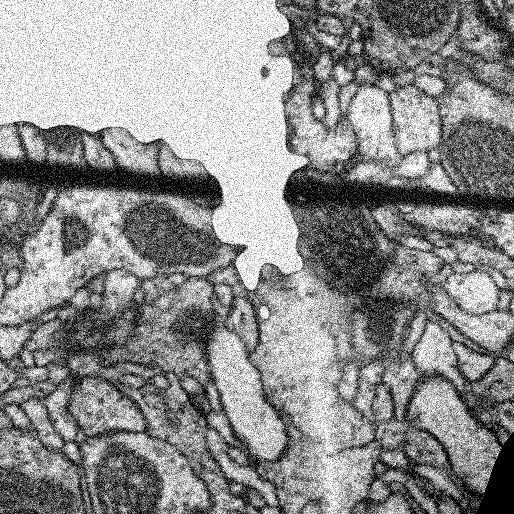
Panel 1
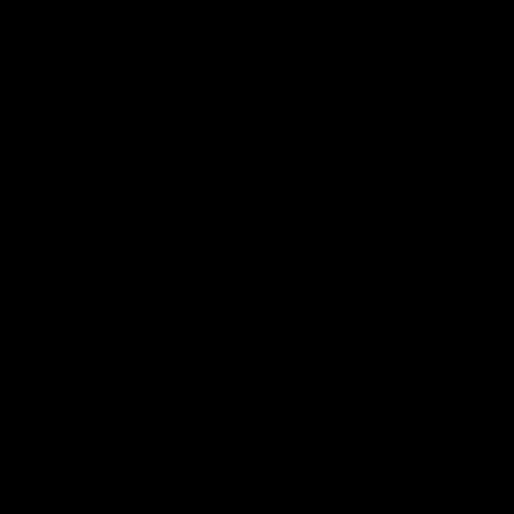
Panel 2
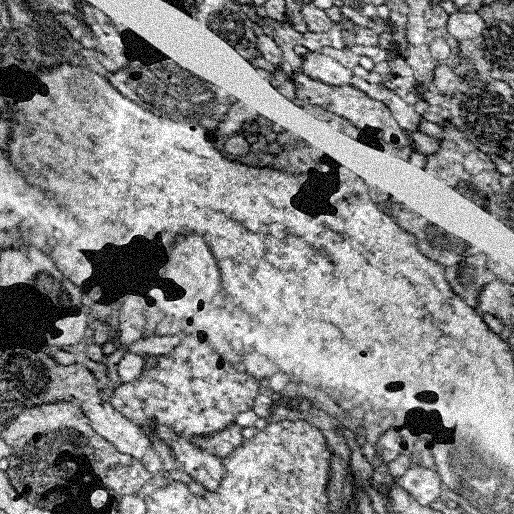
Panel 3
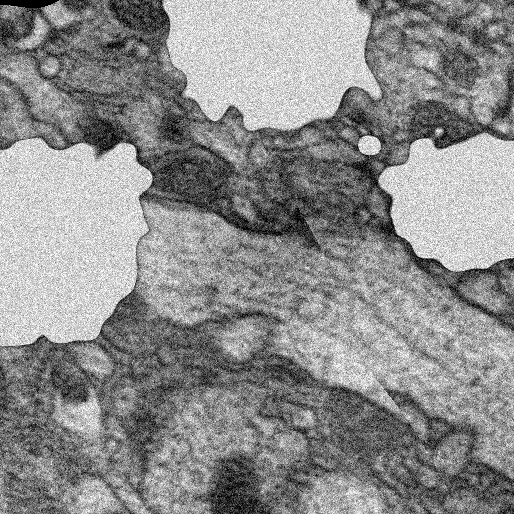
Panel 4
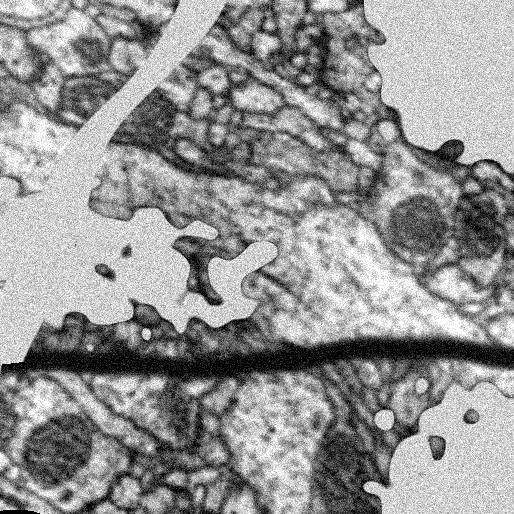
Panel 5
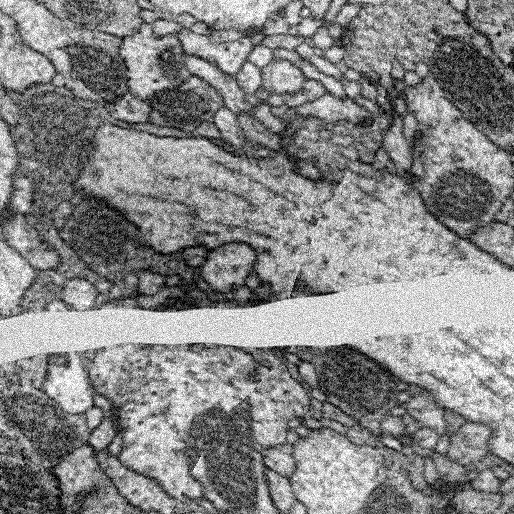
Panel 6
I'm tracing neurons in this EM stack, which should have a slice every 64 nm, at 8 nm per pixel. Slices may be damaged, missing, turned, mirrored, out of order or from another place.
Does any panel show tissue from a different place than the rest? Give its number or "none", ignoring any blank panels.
1

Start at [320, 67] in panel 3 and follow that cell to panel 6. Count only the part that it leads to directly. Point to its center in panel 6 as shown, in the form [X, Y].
[279, 77]

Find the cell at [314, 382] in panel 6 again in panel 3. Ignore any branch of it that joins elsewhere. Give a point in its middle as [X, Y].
[257, 366]

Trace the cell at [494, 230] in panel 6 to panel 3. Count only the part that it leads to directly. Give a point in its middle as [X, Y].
[510, 302]

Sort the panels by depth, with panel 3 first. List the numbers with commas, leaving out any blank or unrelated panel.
3, 5, 4, 6

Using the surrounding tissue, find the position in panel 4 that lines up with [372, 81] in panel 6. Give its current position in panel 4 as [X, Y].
[365, 125]

